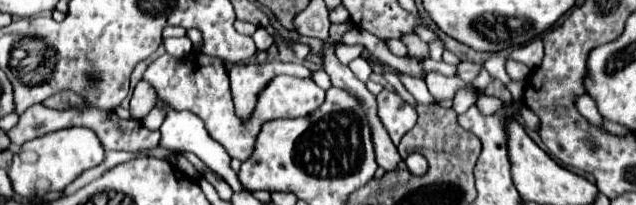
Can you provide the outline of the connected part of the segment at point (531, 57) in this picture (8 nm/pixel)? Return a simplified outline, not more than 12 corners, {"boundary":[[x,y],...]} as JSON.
{"boundary":[[540,39],[510,53],[514,61],[538,67],[544,57]]}

